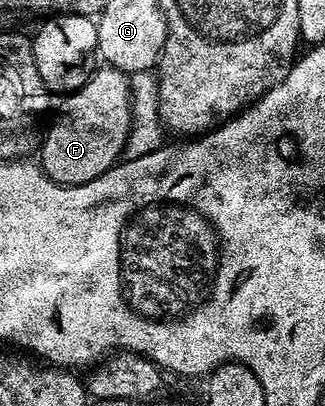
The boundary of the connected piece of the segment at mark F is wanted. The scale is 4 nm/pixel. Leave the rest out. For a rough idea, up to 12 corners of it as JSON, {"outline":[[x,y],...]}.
{"outline":[[98,68],[64,101],[38,163],[59,184],[117,163],[129,77]]}

